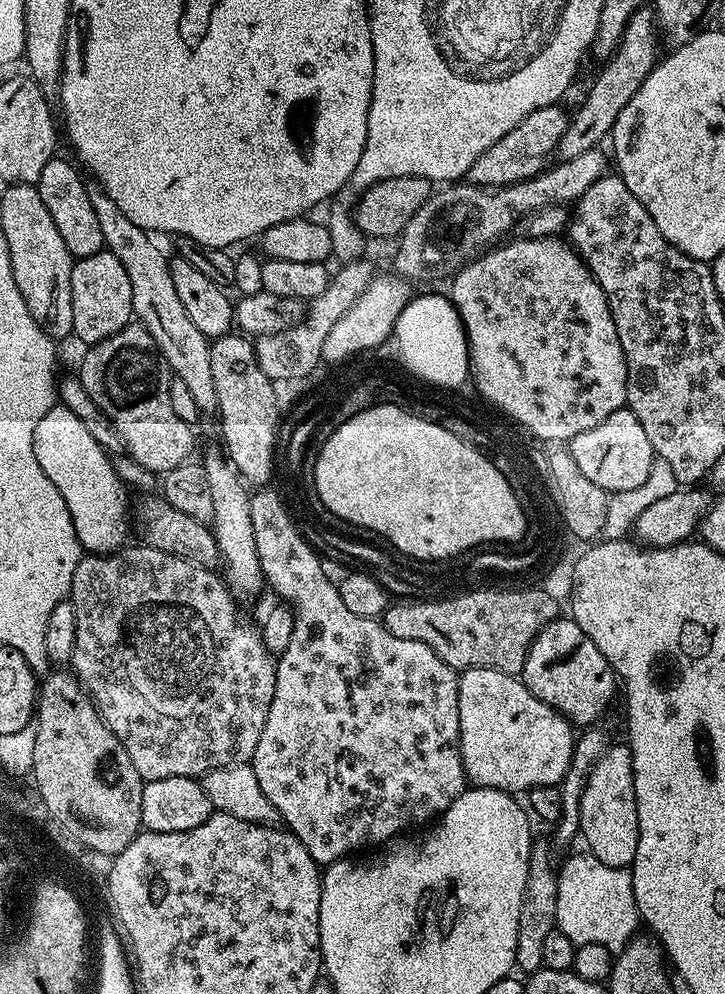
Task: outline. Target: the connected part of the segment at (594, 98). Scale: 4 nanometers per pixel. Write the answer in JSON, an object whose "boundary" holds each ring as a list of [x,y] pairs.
{"boundary":[[[648,6],[640,8],[634,14],[634,18],[630,18],[611,60],[607,61],[601,67],[604,69],[593,78],[592,89],[589,90],[584,105],[576,113],[571,113],[568,129],[566,134],[562,134],[562,142],[558,149],[560,160],[569,160],[585,150],[601,147],[609,139],[614,122],[618,122],[618,114],[626,110],[626,102],[630,102],[630,98],[638,94],[642,82],[658,63],[656,36],[658,40],[655,11]]]}

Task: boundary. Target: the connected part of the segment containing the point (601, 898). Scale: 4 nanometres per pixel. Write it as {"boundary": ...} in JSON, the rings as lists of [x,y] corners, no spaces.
{"boundary":[[[581,850],[564,865],[559,865],[558,875],[558,918],[556,927],[570,942],[577,946],[597,944],[606,946],[613,954],[627,946],[628,941],[637,935],[640,915],[634,898],[634,882],[628,868],[606,866],[598,862],[591,852]]]}

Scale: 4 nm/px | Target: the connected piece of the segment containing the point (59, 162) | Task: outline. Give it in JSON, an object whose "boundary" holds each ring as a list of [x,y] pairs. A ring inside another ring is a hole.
{"boundary":[[[57,154],[50,162],[46,162],[42,174],[38,174],[35,186],[38,194],[42,194],[42,203],[46,205],[46,211],[50,213],[50,219],[54,221],[58,235],[61,236],[62,242],[66,242],[66,250],[70,250],[70,254],[76,260],[90,258],[90,254],[105,251],[102,230],[94,214],[94,206],[90,206],[89,185],[84,184],[85,177],[81,169],[71,159],[63,160],[62,156]]]}

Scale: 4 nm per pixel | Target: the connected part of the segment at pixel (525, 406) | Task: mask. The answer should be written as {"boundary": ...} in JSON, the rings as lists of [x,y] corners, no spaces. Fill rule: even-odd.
{"boundary":[[[529,236],[512,238],[504,243],[477,255],[475,260],[465,264],[450,280],[452,284],[450,299],[460,316],[461,323],[464,324],[464,332],[468,339],[470,380],[472,384],[476,383],[477,390],[494,407],[501,408],[510,419],[517,420],[524,428],[529,428],[538,439],[567,442],[582,434],[584,430],[598,426],[603,420],[610,418],[614,410],[627,405],[628,357],[624,355],[622,342],[618,342],[618,330],[614,326],[614,318],[610,314],[610,306],[602,286],[598,286],[598,282],[592,277],[592,271],[585,266],[584,259],[576,253],[576,249],[567,239],[556,236]]]}

